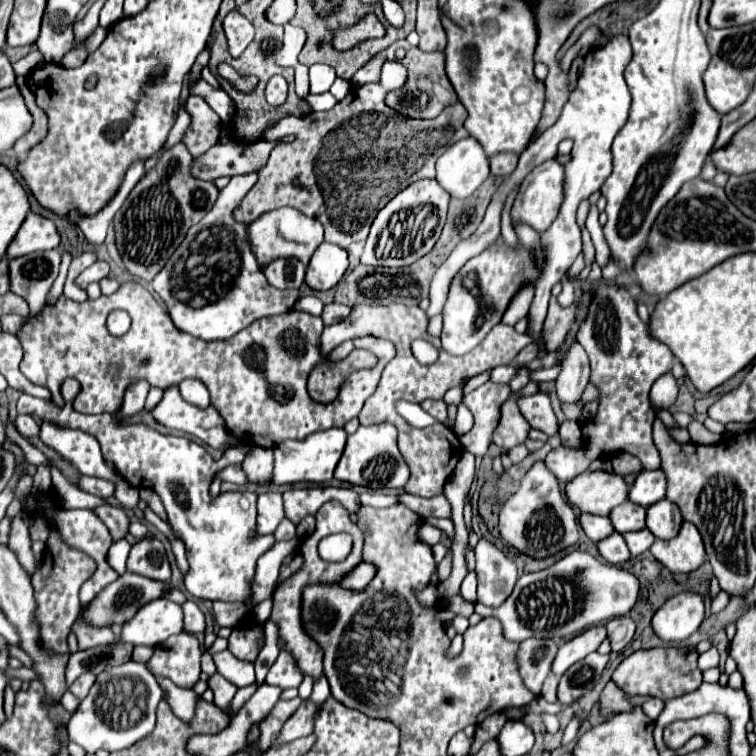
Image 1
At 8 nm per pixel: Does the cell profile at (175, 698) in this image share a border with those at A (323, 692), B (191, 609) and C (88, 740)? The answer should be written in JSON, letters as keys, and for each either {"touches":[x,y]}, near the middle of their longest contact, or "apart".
{"A":"apart","B":"apart","C":{"touches":[159,686]}}

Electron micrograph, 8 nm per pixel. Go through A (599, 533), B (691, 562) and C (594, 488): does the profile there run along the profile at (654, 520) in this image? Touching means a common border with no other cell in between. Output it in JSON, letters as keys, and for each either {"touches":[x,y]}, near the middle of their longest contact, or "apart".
{"A":"apart","B":{"touches":[673,537]},"C":"apart"}

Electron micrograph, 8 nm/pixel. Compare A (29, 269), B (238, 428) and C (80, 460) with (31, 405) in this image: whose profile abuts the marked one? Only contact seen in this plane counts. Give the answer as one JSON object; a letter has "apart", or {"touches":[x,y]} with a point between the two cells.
{"A":"apart","B":{"touches":[93,413]},"C":{"touches":[99,446]}}

